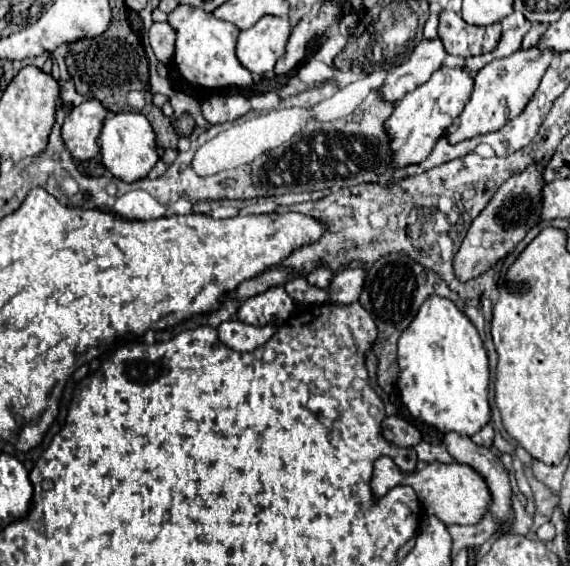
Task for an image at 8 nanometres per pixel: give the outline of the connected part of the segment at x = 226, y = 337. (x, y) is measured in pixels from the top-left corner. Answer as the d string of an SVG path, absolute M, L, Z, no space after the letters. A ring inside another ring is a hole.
M225 321L217 327L221 343L231 347L233 351L253 351L267 343L267 339L277 331L275 325L253 327L243 321Z

